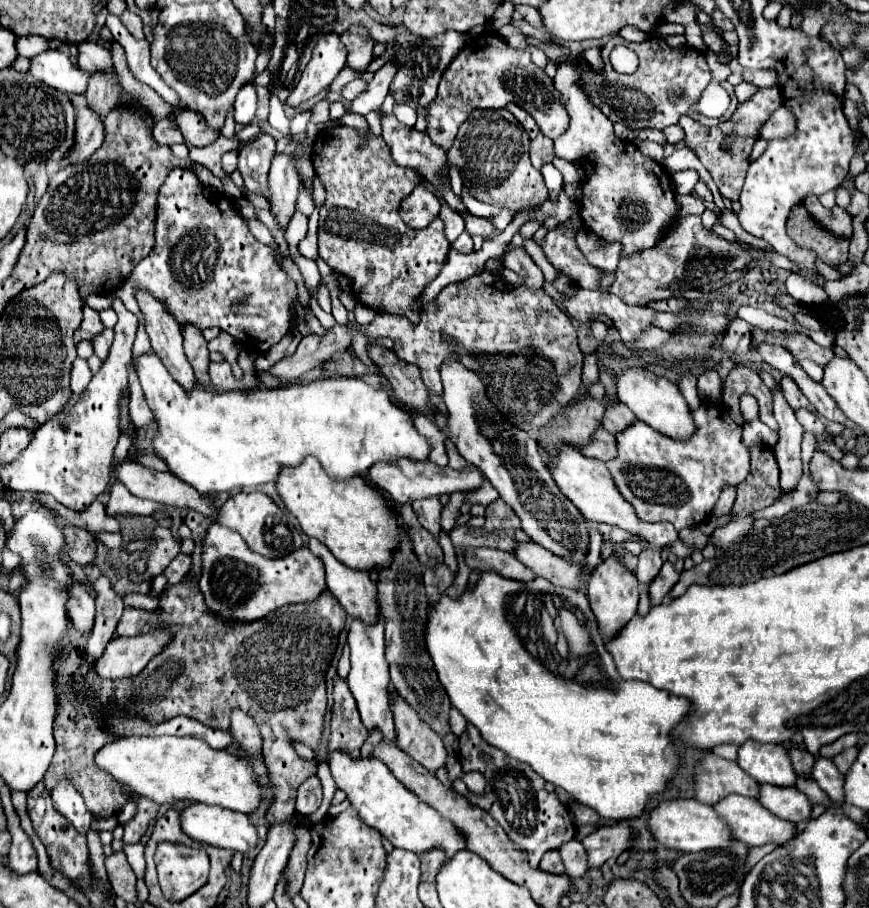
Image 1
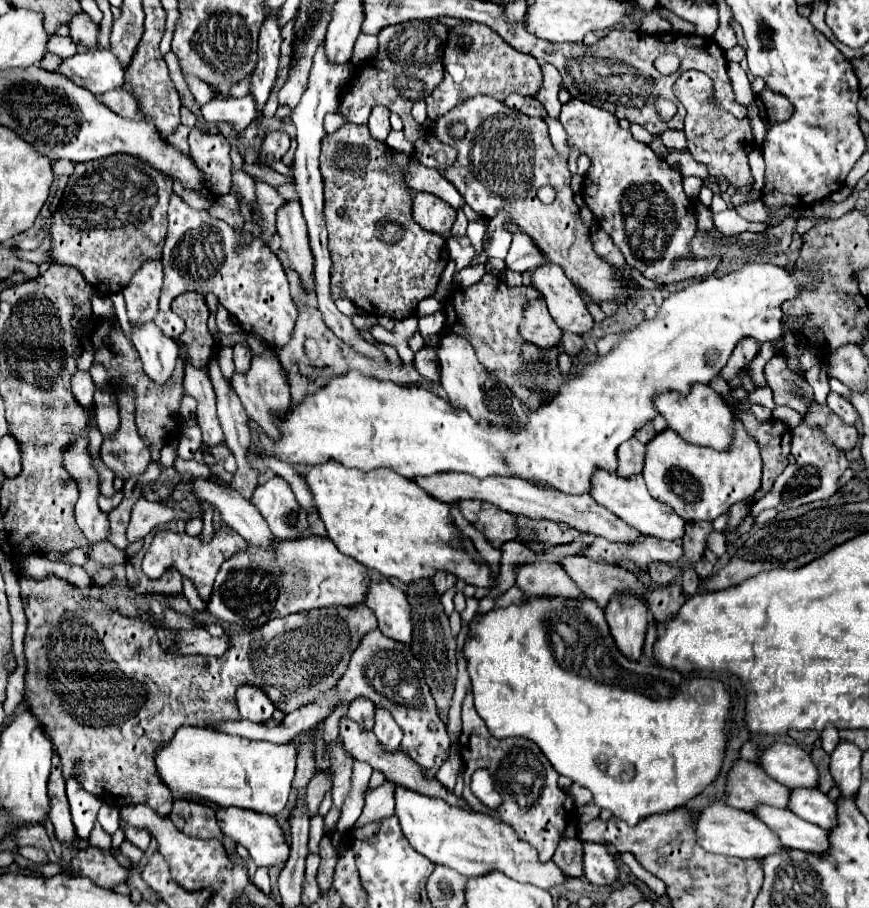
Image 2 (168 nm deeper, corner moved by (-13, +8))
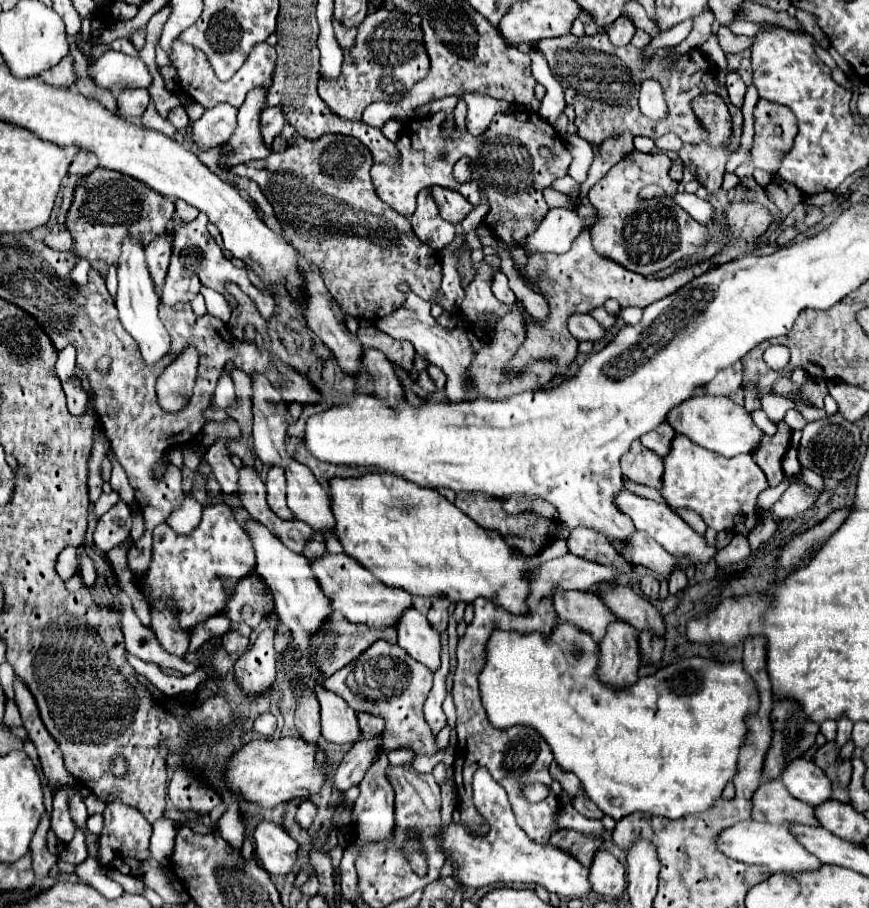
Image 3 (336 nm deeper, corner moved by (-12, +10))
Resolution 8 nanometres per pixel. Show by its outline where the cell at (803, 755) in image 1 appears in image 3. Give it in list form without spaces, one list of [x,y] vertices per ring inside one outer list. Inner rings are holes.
[[[827,742],[825,746],[821,746],[815,756],[813,756],[813,762],[817,762],[827,778],[831,780],[831,790],[833,790],[833,798],[835,800],[843,800],[843,802],[849,802],[849,796],[847,796],[847,784],[851,780],[851,762],[849,760],[843,760],[839,756],[839,748],[835,746],[835,742]]]

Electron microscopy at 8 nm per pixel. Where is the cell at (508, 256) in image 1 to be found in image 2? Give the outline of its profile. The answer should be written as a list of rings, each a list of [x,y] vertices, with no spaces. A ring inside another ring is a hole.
[[[538,266],[534,272],[534,288],[544,294],[548,310],[564,332],[584,336],[592,330],[594,320],[580,298],[580,292],[570,284],[562,268],[558,266]]]

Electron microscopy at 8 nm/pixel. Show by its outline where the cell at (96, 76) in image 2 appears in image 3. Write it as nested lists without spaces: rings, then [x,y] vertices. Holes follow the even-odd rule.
[[[111,48],[89,62],[87,72],[97,88],[111,90],[113,94],[127,88],[147,88],[151,84],[151,74],[141,58],[133,58]]]

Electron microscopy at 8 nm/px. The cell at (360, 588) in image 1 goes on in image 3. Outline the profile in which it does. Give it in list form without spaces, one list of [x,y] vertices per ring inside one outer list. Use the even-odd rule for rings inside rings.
[[[411,606],[401,614],[397,620],[397,644],[407,650],[417,662],[423,662],[433,672],[439,668],[439,656],[441,656],[441,642],[439,632],[433,630],[429,620]]]

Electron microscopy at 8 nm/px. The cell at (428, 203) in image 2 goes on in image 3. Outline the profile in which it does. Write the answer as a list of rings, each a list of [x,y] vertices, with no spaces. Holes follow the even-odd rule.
[[[429,188],[421,190],[417,196],[417,210],[411,216],[411,226],[421,242],[429,244],[433,250],[441,250],[455,238],[455,224],[445,222],[433,202]]]

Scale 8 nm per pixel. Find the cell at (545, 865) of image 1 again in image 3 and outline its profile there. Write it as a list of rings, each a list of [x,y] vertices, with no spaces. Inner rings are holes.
[[[559,830],[551,836],[551,844],[569,852],[573,858],[577,858],[577,862],[581,862],[581,866],[589,868],[593,854],[601,848],[601,838],[585,836],[575,830]]]

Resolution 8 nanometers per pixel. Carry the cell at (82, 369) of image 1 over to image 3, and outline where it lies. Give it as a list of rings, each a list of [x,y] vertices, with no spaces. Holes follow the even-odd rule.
[[[71,378],[71,380],[63,382],[63,390],[65,390],[69,412],[74,416],[82,415],[85,412],[89,396],[87,396],[87,390],[81,386],[81,382],[77,378]]]

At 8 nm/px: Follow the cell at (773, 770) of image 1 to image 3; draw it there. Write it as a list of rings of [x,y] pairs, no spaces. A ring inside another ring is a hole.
[[[795,758],[781,772],[781,780],[785,782],[789,794],[811,806],[831,798],[831,782],[827,780],[825,772],[811,760]]]

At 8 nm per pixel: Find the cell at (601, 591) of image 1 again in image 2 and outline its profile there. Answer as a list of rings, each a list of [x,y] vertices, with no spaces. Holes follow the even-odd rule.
[[[622,596],[622,600],[612,600],[604,614],[618,650],[628,660],[638,662],[642,658],[642,644],[648,628],[646,604],[642,604],[642,600],[630,600],[630,596]]]

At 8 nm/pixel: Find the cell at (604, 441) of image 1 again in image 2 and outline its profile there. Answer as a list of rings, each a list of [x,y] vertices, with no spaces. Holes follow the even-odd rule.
[[[630,438],[626,444],[618,448],[618,476],[630,478],[642,474],[646,448],[636,438]]]

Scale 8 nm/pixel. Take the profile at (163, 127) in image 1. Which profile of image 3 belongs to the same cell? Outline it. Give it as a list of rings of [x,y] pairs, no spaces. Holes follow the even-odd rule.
[[[183,106],[173,108],[173,110],[169,112],[169,122],[171,122],[171,124],[177,128],[177,130],[187,128],[187,124],[189,124],[189,116],[187,116],[185,108],[183,108]]]

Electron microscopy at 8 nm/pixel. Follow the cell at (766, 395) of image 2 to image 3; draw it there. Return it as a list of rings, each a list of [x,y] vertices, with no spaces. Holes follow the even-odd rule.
[[[767,394],[767,398],[761,398],[761,406],[767,412],[767,416],[773,422],[777,422],[777,420],[781,420],[785,416],[785,412],[789,408],[793,408],[793,402],[789,398],[779,398],[775,394]]]

